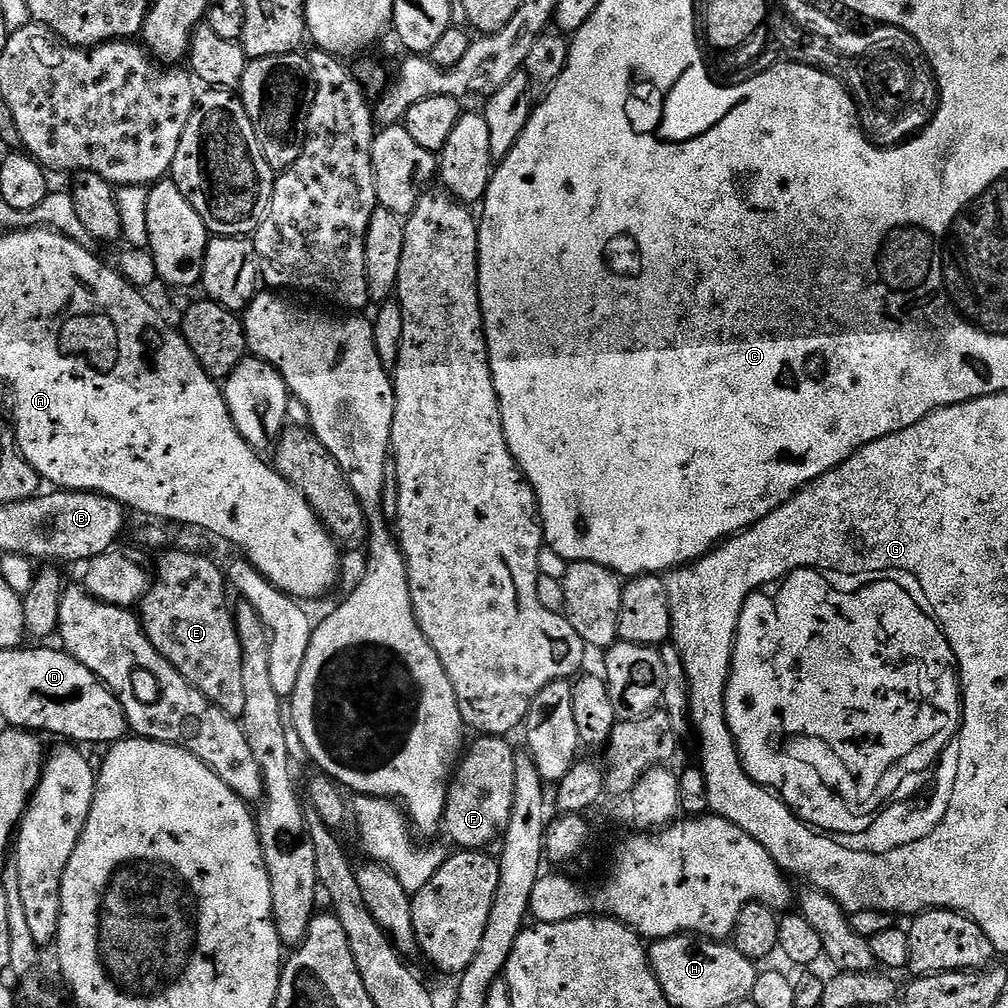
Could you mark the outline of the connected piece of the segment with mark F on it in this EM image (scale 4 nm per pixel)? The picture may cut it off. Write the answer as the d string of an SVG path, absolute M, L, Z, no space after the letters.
M480 738L480 741L463 753L462 759L455 765L454 775L448 785L448 801L444 807L443 831L448 831L450 839L460 850L480 850L492 839L499 837L508 826L510 807L510 752L504 738Z

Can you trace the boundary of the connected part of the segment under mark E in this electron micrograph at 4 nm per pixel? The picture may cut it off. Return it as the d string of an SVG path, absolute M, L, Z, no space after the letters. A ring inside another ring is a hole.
M174 550L174 552L165 551L164 557L160 560L160 565L154 568L154 579L150 587L148 587L147 594L144 595L143 600L138 605L138 617L141 626L144 628L145 634L148 636L150 642L157 648L161 654L168 659L180 673L194 685L206 698L210 698L210 702L214 702L224 712L228 713L233 718L243 717L246 710L246 693L244 684L242 682L242 646L238 642L238 630L236 629L236 617L234 615L233 601L228 601L228 591L230 585L226 579L222 568L219 568L212 560L207 560L207 555L198 552L183 552L181 550Z

